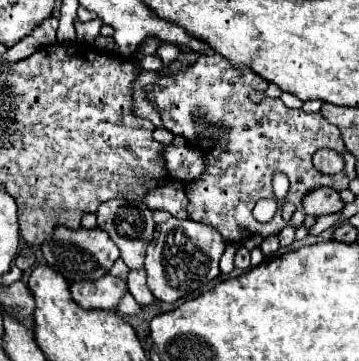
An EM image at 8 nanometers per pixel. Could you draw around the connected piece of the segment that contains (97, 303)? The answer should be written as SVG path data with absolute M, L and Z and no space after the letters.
M103 275L95 281L77 281L71 283L71 299L83 309L113 309L123 293L127 293L125 281Z

